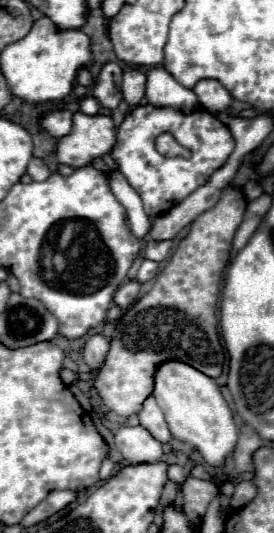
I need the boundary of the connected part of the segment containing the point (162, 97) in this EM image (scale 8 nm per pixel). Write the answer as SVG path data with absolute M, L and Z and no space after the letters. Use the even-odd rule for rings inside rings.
M158 66L148 72L148 82L146 82L146 100L148 104L156 108L176 108L184 114L198 110L198 100L196 94L190 88L184 88L168 72Z

